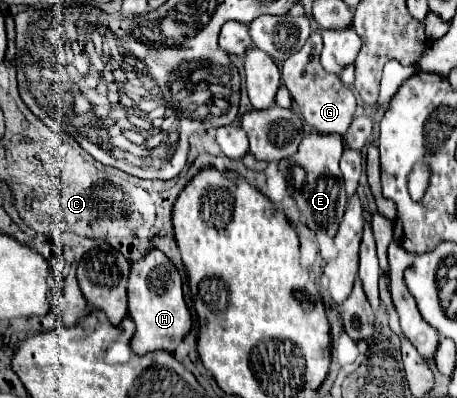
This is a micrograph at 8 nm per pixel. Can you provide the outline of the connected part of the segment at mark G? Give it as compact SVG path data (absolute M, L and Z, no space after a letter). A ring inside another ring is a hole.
M314 31L308 37L302 51L290 55L282 63L282 81L284 81L286 89L290 91L304 123L314 127L322 135L332 135L332 133L344 135L356 113L356 97L352 95L352 91L346 85L342 85L338 81L338 77L334 73L324 71L324 67L320 65L320 53L322 53L322 37L320 37L320 33Z

